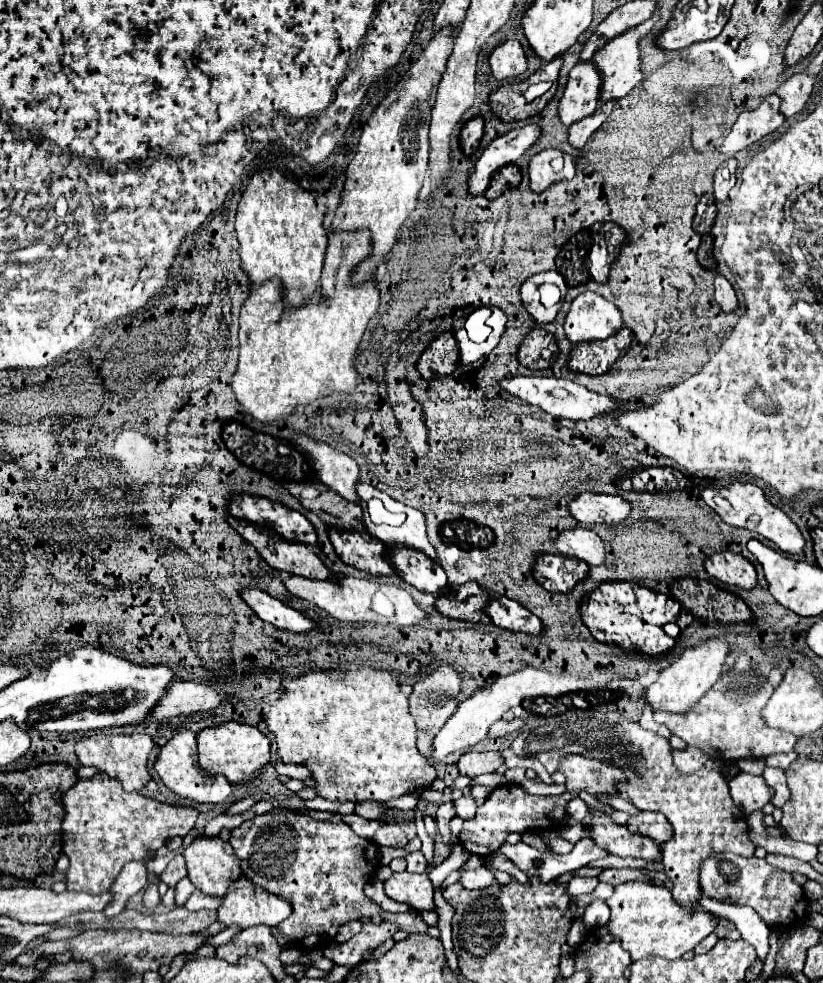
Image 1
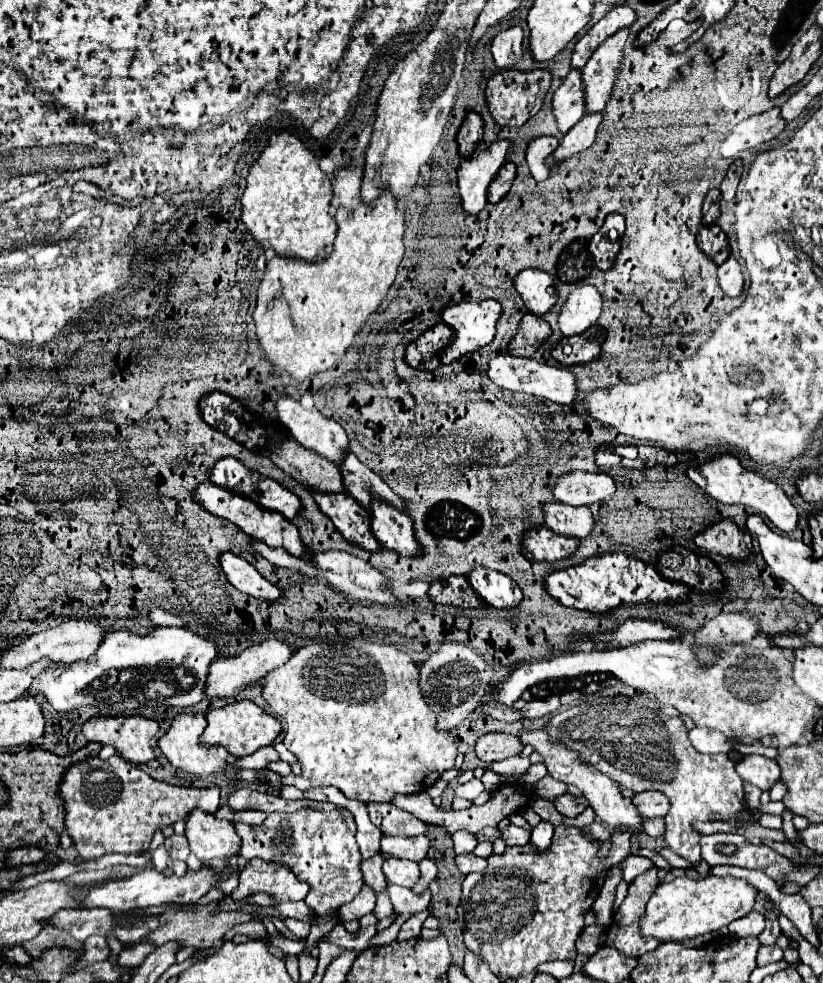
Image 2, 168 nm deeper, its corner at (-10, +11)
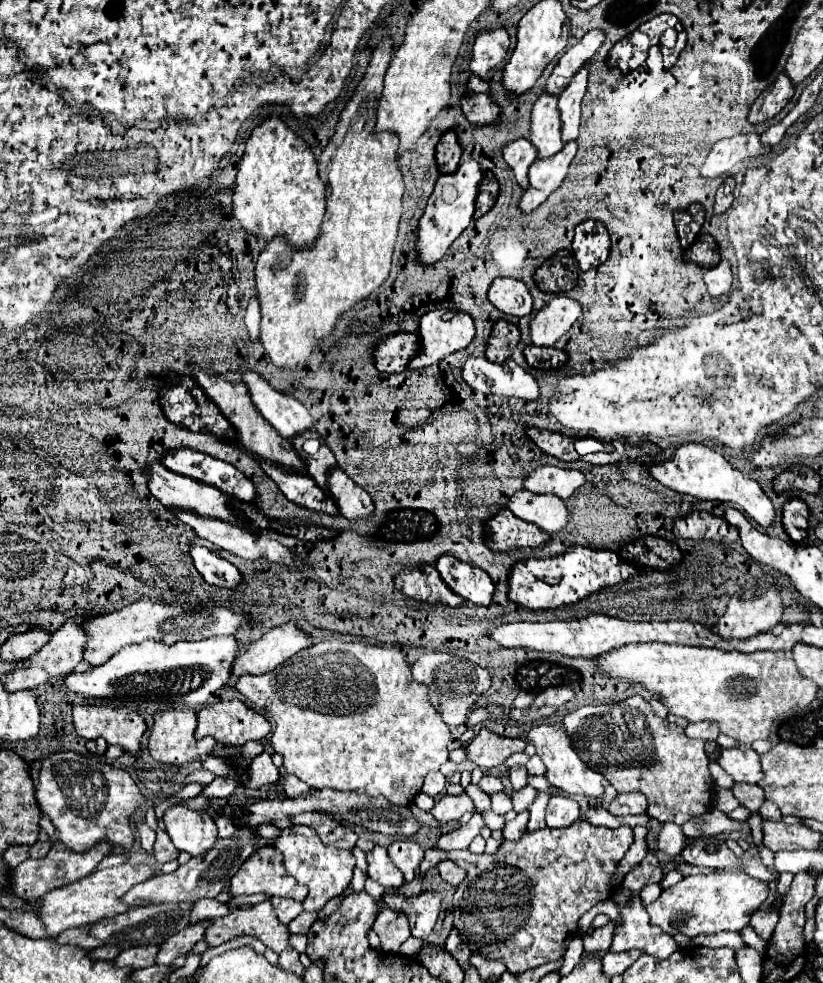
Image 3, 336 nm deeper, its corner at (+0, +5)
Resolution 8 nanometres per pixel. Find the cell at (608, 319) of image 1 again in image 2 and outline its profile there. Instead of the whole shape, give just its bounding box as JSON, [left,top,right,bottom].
[560,285,602,337]

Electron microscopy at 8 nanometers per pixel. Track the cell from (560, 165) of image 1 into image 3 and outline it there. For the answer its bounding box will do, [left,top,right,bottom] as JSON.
[502,139,536,189]

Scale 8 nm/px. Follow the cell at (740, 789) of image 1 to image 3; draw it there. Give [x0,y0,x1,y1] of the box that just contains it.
[718,745,764,783]

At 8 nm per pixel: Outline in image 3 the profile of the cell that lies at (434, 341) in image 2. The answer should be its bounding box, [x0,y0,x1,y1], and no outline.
[372,333,420,373]

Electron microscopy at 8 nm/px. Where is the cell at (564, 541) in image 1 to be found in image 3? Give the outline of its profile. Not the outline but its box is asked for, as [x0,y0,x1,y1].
[508,489,568,535]

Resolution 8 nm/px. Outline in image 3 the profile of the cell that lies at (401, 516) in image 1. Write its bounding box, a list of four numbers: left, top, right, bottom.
[290,429,336,491]

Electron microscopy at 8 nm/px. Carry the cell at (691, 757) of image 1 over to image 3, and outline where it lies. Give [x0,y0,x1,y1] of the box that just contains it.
[686,721,720,741]

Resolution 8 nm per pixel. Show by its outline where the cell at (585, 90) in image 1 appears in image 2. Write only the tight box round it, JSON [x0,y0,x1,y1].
[552,69,586,133]

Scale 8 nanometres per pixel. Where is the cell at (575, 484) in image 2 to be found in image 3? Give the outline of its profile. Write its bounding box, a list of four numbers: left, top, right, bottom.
[524,465,584,499]

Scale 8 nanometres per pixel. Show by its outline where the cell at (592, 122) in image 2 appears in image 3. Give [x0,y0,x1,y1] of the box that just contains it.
[520,141,576,215]

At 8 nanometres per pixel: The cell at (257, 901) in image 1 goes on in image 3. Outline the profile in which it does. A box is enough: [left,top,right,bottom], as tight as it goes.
[230,847,308,901]

